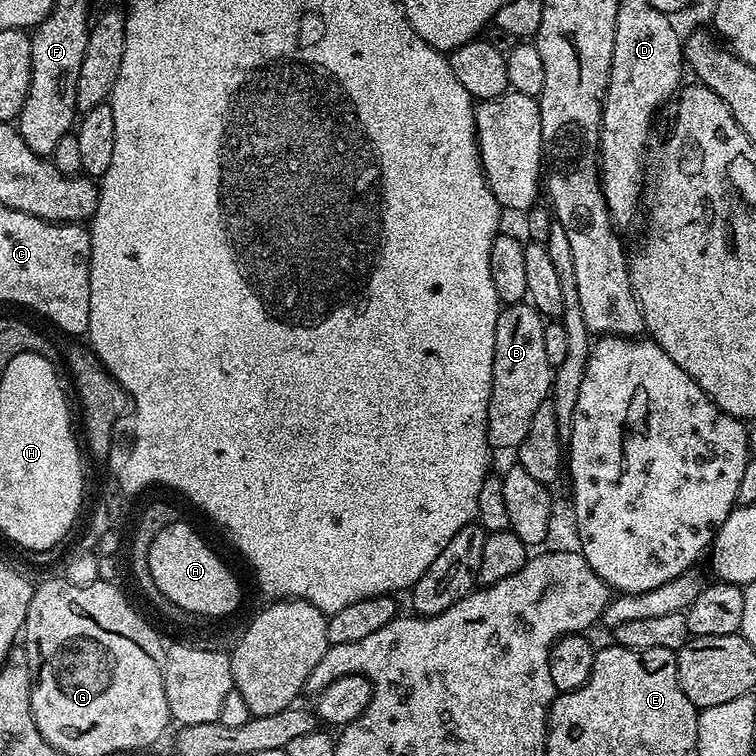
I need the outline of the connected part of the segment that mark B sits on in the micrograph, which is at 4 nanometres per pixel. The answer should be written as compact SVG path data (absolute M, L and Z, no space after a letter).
M527 302L501 307L494 334L494 374L488 403L488 442L493 449L519 448L538 406L549 399L554 369L546 362L542 339L545 323L545 317Z

